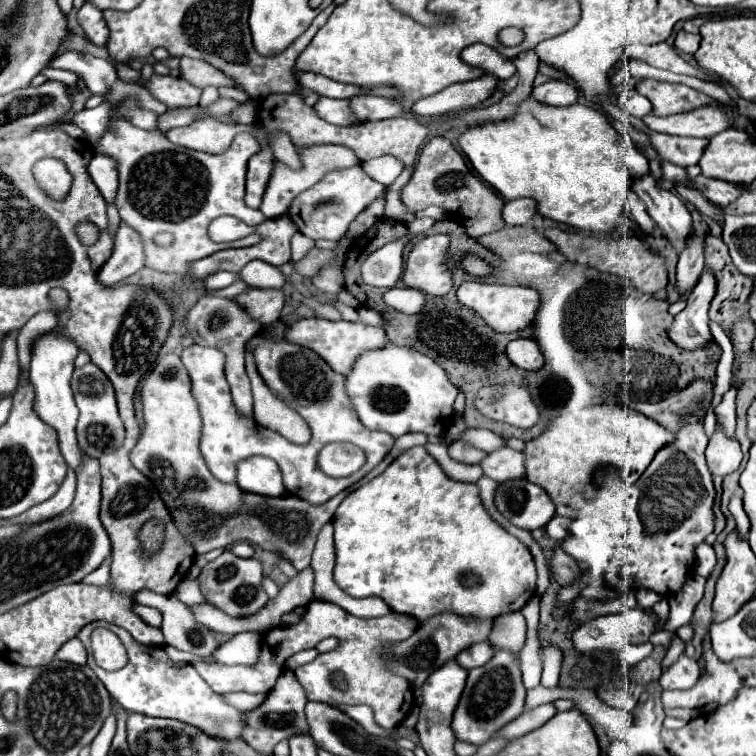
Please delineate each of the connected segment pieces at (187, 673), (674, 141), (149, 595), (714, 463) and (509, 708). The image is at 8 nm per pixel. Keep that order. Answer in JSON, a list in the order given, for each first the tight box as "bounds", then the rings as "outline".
[{"bounds":[78,621,246,741],"outline":[[[96,621],[86,625],[80,633],[78,639],[84,643],[84,647],[90,651],[90,633],[96,627],[106,627],[110,631],[114,631],[120,641],[124,643],[126,651],[128,651],[128,663],[124,669],[118,671],[104,671],[100,669],[94,659],[92,653],[88,655],[88,665],[90,669],[98,675],[98,679],[104,683],[104,687],[108,689],[108,693],[130,713],[142,713],[142,715],[150,715],[150,717],[168,717],[168,719],[176,719],[188,725],[198,727],[200,731],[208,733],[210,737],[220,737],[226,741],[240,741],[242,739],[242,729],[244,729],[244,717],[246,711],[238,711],[232,705],[228,705],[224,701],[224,697],[220,697],[218,693],[214,693],[204,681],[202,677],[196,673],[196,669],[190,663],[174,663],[164,647],[154,647],[154,645],[142,645],[138,641],[134,641],[134,637],[116,625],[110,625],[106,621]]]},{"bounds":[630,119,708,167],"outline":[[[632,119],[630,121],[634,127],[638,127],[640,131],[644,131],[650,141],[652,141],[652,147],[658,151],[658,155],[662,159],[668,159],[676,165],[682,165],[682,167],[690,167],[690,165],[698,165],[706,145],[708,145],[708,139],[696,139],[696,137],[674,137],[674,135],[664,135],[664,133],[656,133],[656,131],[650,131],[640,119]]]},{"bounds":[134,589,218,655],"outline":[[[143,589],[134,595],[138,604],[150,606],[162,611],[162,633],[166,645],[174,645],[180,651],[190,651],[196,655],[212,655],[218,649],[216,633],[200,625],[194,613],[173,594],[159,595]]]},{"bounds":[706,427,742,475],"outline":[[[716,427],[708,449],[706,449],[706,461],[708,467],[714,475],[730,475],[740,467],[742,461],[742,451],[740,451],[740,443],[736,439],[728,439],[720,427]]]},{"bounds":[452,651,526,745],"outline":[[[496,651],[488,665],[472,669],[468,673],[468,683],[462,693],[462,699],[454,711],[452,729],[460,741],[474,745],[484,745],[496,735],[506,723],[516,719],[524,711],[526,689],[522,685],[522,673],[518,669],[516,657],[508,651]]]}]

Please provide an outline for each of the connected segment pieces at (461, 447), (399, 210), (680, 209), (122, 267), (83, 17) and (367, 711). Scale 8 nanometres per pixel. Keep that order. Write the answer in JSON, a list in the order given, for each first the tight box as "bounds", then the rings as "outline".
[{"bounds":[448,441,486,465],"outline":[[[454,441],[454,443],[450,443],[450,445],[448,445],[448,451],[450,451],[450,457],[452,457],[452,459],[456,459],[456,461],[460,461],[460,463],[472,463],[472,465],[474,465],[474,463],[480,463],[480,461],[486,457],[484,451],[472,447],[472,445],[464,443],[464,441]]]},{"bounds":[384,167,416,223],"outline":[[[412,167],[402,171],[402,175],[386,189],[386,205],[384,205],[384,217],[390,217],[390,219],[398,219],[398,221],[404,221],[404,223],[410,223],[416,219],[414,213],[410,213],[404,203],[400,201],[400,191],[402,187],[408,183],[412,175]]]},{"bounds":[630,171,692,245],"outline":[[[650,171],[632,179],[630,187],[646,203],[648,215],[656,221],[658,227],[662,227],[662,233],[682,245],[692,233],[692,217],[684,201],[672,191],[664,191]]]},{"bounds":[98,223,144,285],"outline":[[[120,223],[116,231],[114,253],[108,259],[108,263],[100,269],[98,279],[104,285],[116,285],[134,275],[136,271],[140,271],[142,267],[144,267],[144,243],[140,241],[140,235],[132,227]]]},{"bounds":[78,1,108,47],"outline":[[[84,1],[84,5],[78,11],[78,21],[80,21],[86,37],[94,45],[100,45],[100,47],[106,45],[106,41],[108,41],[108,27],[106,27],[106,23],[102,19],[100,9],[94,3]]]},{"bounds":[334,705,396,737],"outline":[[[334,705],[336,709],[340,709],[342,713],[346,713],[348,717],[352,717],[356,723],[360,723],[368,733],[372,733],[372,735],[380,735],[380,737],[390,737],[392,733],[396,733],[396,729],[392,729],[392,731],[386,731],[386,729],[382,729],[382,727],[378,727],[376,723],[374,723],[374,717],[372,717],[372,709],[368,707],[368,705],[358,705],[358,707],[354,707],[354,705]]]}]

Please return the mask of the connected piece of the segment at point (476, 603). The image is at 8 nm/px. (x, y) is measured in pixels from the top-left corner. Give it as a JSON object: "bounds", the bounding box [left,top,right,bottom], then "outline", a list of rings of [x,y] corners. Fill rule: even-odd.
{"bounds":[332,447,536,621],"outline":[[[424,447],[408,449],[384,475],[378,475],[346,497],[332,525],[336,541],[334,581],[338,587],[352,597],[380,597],[392,611],[412,615],[420,621],[444,611],[476,619],[496,619],[504,613],[520,611],[536,589],[536,567],[528,547],[486,513],[476,485],[456,483],[446,477]],[[464,573],[476,575],[480,579],[478,585],[462,585],[460,577]]]}

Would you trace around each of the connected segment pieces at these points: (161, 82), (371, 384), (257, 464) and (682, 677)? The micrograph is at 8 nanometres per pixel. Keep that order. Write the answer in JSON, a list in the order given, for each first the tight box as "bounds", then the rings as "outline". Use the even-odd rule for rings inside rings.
[{"bounds":[148,75,200,109],"outline":[[[154,75],[148,85],[150,93],[160,99],[162,103],[168,105],[168,109],[176,109],[176,107],[194,107],[200,101],[200,89],[190,85],[188,81],[184,81],[182,77],[160,77]]]},{"bounds":[346,345,458,437],"outline":[[[386,345],[376,351],[366,351],[346,377],[346,393],[350,395],[360,421],[368,429],[386,431],[392,437],[404,433],[442,435],[454,415],[454,399],[458,389],[448,381],[444,369],[430,357],[408,347]]]},{"bounds":[238,456,286,497],"outline":[[[254,456],[238,463],[238,485],[246,493],[260,493],[264,497],[286,495],[280,467],[268,457]]]},{"bounds":[660,655,700,689],"outline":[[[682,655],[666,673],[660,675],[660,685],[664,689],[690,689],[700,677],[698,663]]]}]

